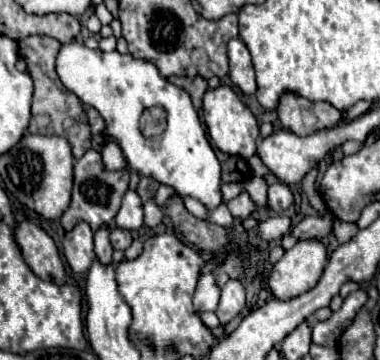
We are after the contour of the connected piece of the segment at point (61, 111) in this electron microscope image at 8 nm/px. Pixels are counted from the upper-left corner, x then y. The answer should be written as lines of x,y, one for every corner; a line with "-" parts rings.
29,35
27,39
19,41
19,55
27,63
27,71
35,83
29,131
35,135
63,135
65,139
69,139
69,143
73,147
73,157
81,159
85,155
85,151
91,149
89,123
87,123
87,115
81,107
81,101
61,85
61,81
55,73
55,59
57,59
59,49
61,49
61,43
53,37
45,37
45,35

